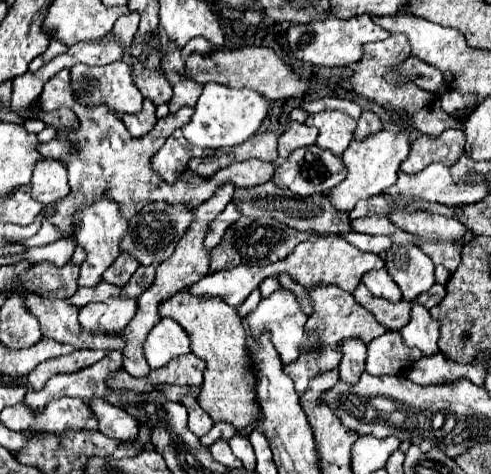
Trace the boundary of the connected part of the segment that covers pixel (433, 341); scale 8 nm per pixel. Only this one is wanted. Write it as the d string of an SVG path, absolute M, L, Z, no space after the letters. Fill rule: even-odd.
M417 301L411 303L411 321L401 329L403 341L409 347L419 347L425 355L435 355L439 351L439 323L429 315L427 309L423 309L423 305L419 305Z

